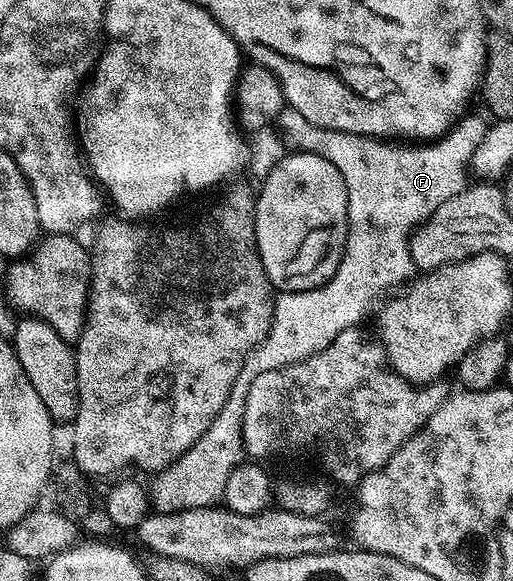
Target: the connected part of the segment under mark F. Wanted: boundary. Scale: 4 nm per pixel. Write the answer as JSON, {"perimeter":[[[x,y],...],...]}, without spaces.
{"perimeter":[[[287,107],[283,109],[278,118],[278,125],[284,128],[283,140],[293,150],[322,155],[322,159],[330,159],[330,163],[334,163],[334,167],[342,171],[342,183],[346,183],[348,192],[348,238],[344,244],[344,254],[334,275],[325,285],[297,293],[281,292],[273,300],[270,331],[266,339],[259,341],[254,351],[246,355],[238,371],[238,379],[234,379],[234,387],[230,387],[230,395],[226,395],[226,403],[222,403],[222,411],[214,415],[214,423],[210,423],[206,431],[202,431],[202,439],[195,441],[178,460],[153,476],[156,478],[153,479],[152,485],[150,484],[149,502],[155,512],[172,514],[186,509],[217,506],[224,498],[226,482],[230,480],[230,471],[237,469],[246,457],[242,439],[242,419],[246,415],[246,395],[250,395],[250,387],[254,379],[258,379],[258,375],[266,371],[274,371],[290,363],[298,363],[330,347],[330,343],[334,343],[334,339],[338,339],[342,331],[357,328],[364,323],[360,321],[367,319],[368,312],[372,308],[375,310],[389,294],[407,286],[413,280],[417,272],[417,267],[412,261],[413,234],[425,221],[432,218],[438,207],[442,207],[442,203],[454,199],[454,195],[468,188],[472,157],[488,134],[486,121],[480,117],[468,116],[461,116],[460,120],[443,136],[438,136],[427,143],[397,143],[392,139],[363,137],[357,133],[318,127],[318,123],[310,123],[310,119],[305,119],[299,111]]]}

